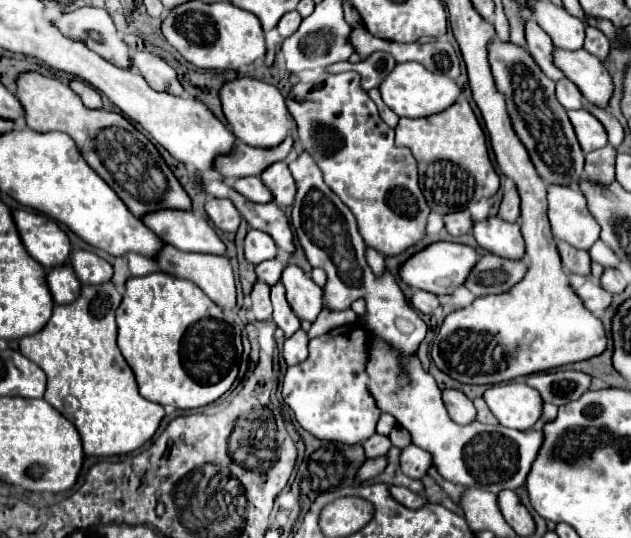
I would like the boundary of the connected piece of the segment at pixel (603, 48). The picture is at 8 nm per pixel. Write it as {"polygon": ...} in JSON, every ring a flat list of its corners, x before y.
{"polygon":[[587,27,587,37,585,37,585,49,595,55,599,61,605,61,611,51,609,39,595,27]]}

